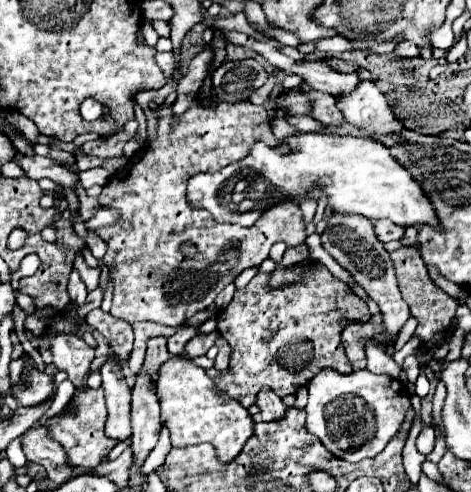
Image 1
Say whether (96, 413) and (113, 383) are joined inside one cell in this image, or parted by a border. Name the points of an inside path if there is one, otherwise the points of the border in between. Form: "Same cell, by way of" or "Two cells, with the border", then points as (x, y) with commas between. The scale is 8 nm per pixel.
Two cells, with the border (104, 391), (105, 402), (107, 407), (107, 421), (105, 424), (105, 434), (106, 437), (114, 439), (114, 441), (117, 442)

